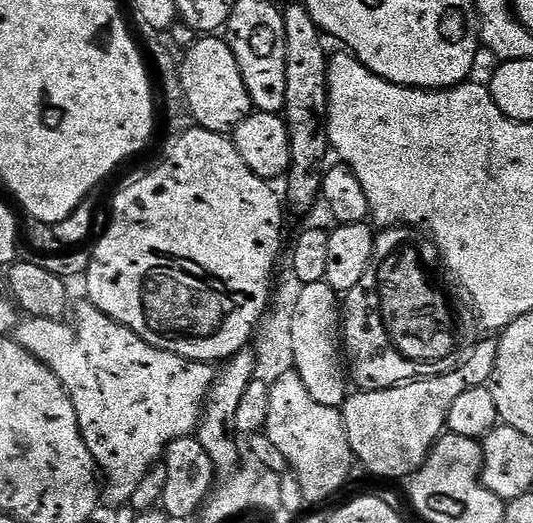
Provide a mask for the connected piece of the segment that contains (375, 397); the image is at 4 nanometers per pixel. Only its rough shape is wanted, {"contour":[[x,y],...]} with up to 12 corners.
{"contour":[[477,338],[446,373],[349,394],[359,466],[415,475],[450,405],[491,384],[497,340]]}

